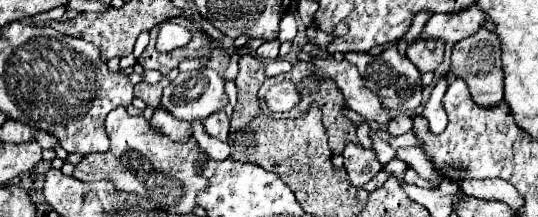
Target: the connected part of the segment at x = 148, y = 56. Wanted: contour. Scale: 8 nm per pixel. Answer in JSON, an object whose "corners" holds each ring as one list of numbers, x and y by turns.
{"corners":[[154,27,154,29,150,31,150,43,148,43,148,47,145,48,144,52,138,59,138,63,142,65,144,69,159,70,158,53,155,49,156,37,158,37,158,31,160,31,160,27]]}

